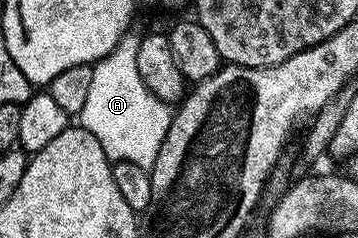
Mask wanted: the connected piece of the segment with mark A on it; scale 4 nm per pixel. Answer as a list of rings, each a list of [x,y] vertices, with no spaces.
[[[128,30],[118,41],[117,47],[95,63],[87,100],[79,114],[80,126],[99,143],[111,162],[135,163],[150,170],[156,162],[157,152],[171,126],[173,109],[145,87],[140,72],[137,71],[137,47],[140,34]]]

